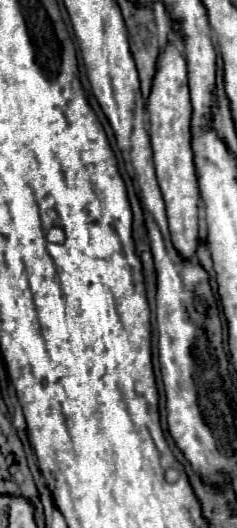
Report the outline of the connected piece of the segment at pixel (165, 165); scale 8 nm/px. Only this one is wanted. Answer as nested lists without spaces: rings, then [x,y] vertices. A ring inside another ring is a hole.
[[[168,44],[164,54],[158,58],[156,76],[152,82],[152,92],[146,102],[146,112],[150,120],[150,142],[154,152],[154,168],[158,186],[164,196],[168,228],[172,236],[172,244],[184,260],[192,260],[198,248],[198,182],[194,170],[194,156],[190,148],[190,90],[186,78],[186,60],[182,52]]]

